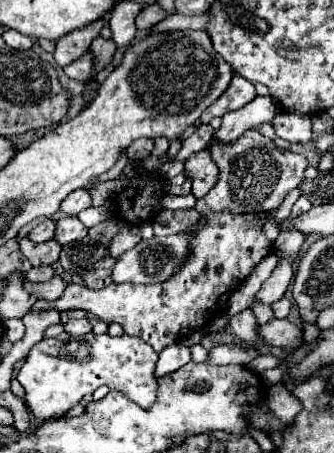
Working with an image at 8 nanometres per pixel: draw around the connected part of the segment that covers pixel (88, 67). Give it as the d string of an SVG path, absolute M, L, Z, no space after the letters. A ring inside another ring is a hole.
M88 50L78 62L72 62L70 66L64 68L66 76L74 78L74 80L80 80L84 84L88 84L92 80L92 72L94 72L94 66L96 66L96 58L94 54Z

